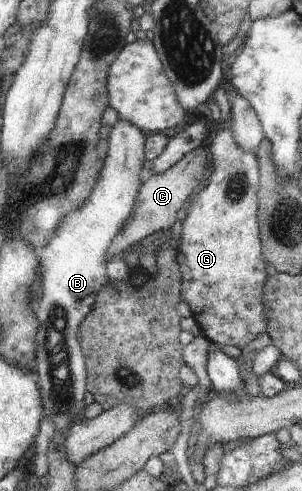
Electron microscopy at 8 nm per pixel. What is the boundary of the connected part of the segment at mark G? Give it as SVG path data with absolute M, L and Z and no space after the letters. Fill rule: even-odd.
M231 129L211 135L208 152L212 168L205 185L188 203L189 208L182 223L181 240L177 249L182 276L182 298L191 308L191 314L204 337L213 343L231 345L243 350L257 335L268 330L264 290L271 270L263 254L259 220L260 166L257 154L243 149L234 139Z

